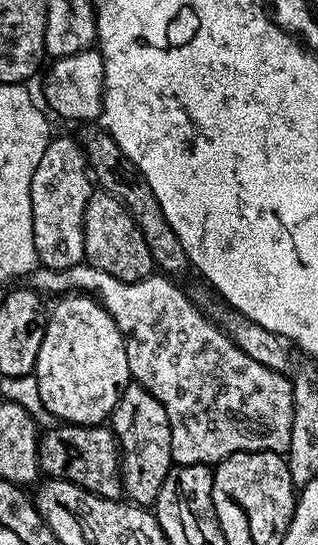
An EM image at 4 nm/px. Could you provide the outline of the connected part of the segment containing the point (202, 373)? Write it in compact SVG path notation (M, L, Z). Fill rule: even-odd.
M85 262L73 268L58 270L57 272L53 268L37 266L30 273L30 284L37 292L48 298L56 298L61 294L87 294L99 300L102 307L112 315L124 339L126 362L130 366L132 380L143 386L150 394L154 394L154 398L158 398L158 402L162 402L162 410L166 410L166 418L170 426L170 450L172 451L172 459L176 464L206 464L215 466L221 460L225 460L227 456L232 456L236 452L287 453L290 446L290 426L294 422L294 398L292 397L291 379L283 372L275 372L266 366L262 366L262 362L254 362L254 358L250 358L250 354L246 354L223 330L217 328L197 305L196 309L188 301L187 294L176 285L179 283L175 279L163 274L153 274L138 282L122 282L118 278L114 278L114 274L106 274L106 270L98 270L94 265Z

